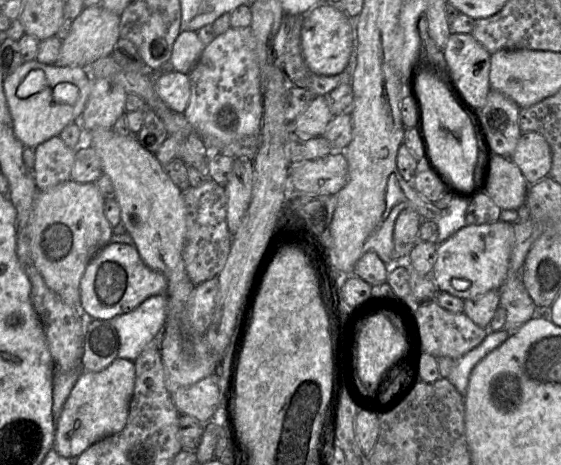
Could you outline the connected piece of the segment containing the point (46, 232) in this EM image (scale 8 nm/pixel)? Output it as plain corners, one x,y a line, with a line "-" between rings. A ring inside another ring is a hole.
69,180
38,192
29,224
32,258
45,284
85,317
81,306
81,278
89,262
113,236
113,228
104,214
104,202
96,183

